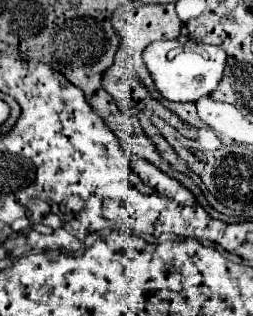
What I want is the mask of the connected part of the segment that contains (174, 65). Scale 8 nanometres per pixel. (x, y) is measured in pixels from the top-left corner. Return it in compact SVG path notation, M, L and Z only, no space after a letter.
M172 39L172 41L150 43L142 53L142 61L150 71L158 93L168 101L184 103L206 97L218 87L226 65L226 53L220 51L220 47L216 45L206 45L196 41L186 41L184 45L180 45L176 39Z

